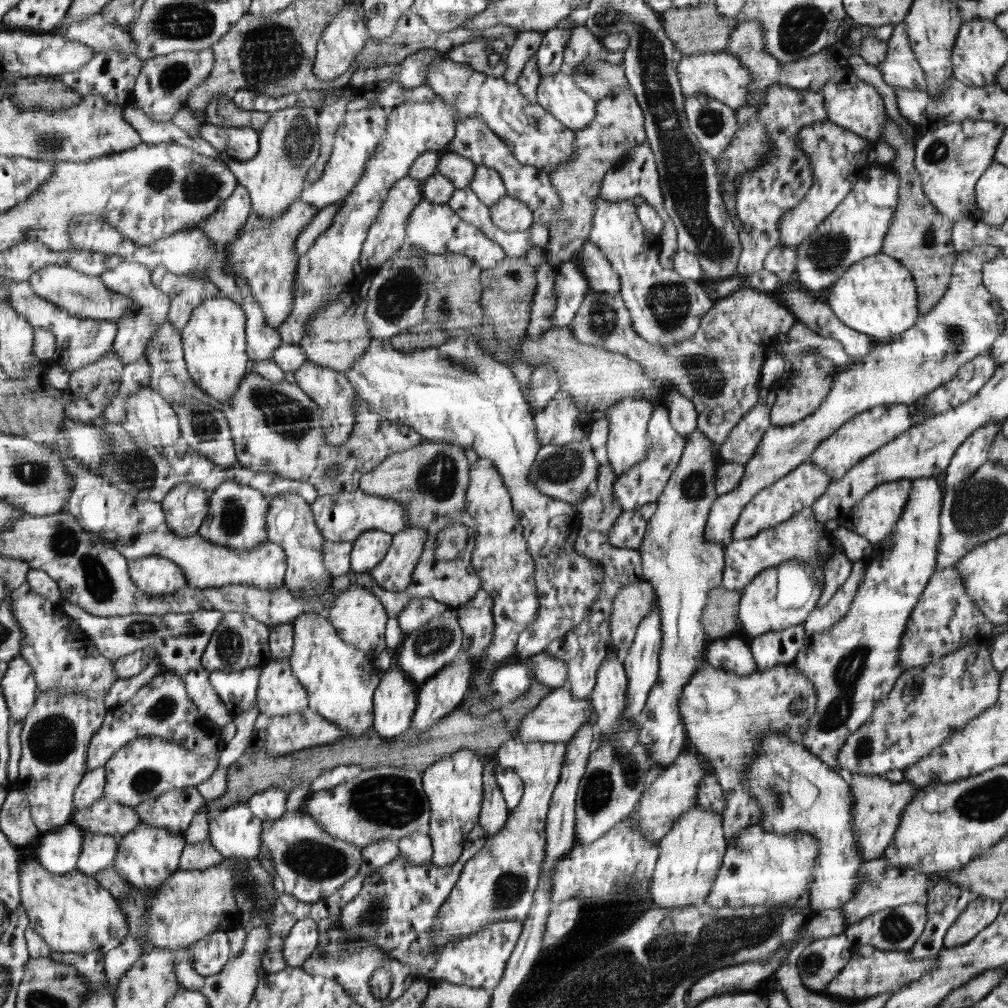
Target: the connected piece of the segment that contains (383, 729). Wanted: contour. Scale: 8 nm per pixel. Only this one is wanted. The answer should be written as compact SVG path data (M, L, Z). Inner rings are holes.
M399 666L383 669L381 677L374 692L374 728L383 739L391 741L409 730L417 707L416 694Z

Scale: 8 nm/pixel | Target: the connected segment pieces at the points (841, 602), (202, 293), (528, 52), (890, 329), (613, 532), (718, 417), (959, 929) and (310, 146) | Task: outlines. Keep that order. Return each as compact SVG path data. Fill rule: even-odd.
M864 559L853 561L851 575L846 582L829 598L829 601L820 607L815 607L811 615L802 624L806 626L806 634L821 634L825 630L830 630L842 617L846 616L858 587L861 585L866 570Z
M156 267L151 272L151 281L156 288L170 296L167 320L180 332L189 321L194 308L202 304L204 299L215 297L219 292L207 280L192 275L177 275L162 267Z
M516 30L516 42L505 56L507 60L507 71L503 74L509 83L516 83L520 76L522 67L529 58L540 48L540 43L546 32L520 31Z
M880 252L846 268L828 290L826 300L848 328L888 342L916 324L920 316L916 287L912 273L899 260Z
M638 510L623 511L610 529L609 542L617 547L638 549L646 532L648 521L640 517Z
M577 255L571 258L568 262L557 264L553 269L555 272L554 290L557 296L557 307L553 314L552 327L570 326L576 338L582 344L604 347L612 352L622 353L624 356L630 357L630 360L638 362L638 364L642 365L642 368L644 368L644 374L646 374L650 380L662 380L664 384L667 384L668 388L674 388L674 390L680 393L680 395L688 398L688 400L694 404L695 410L697 411L697 428L700 429L700 432L704 433L708 439L716 441L718 445L722 445L722 443L727 440L727 437L731 435L732 430L736 428L736 425L740 423L740 419L742 419L748 411L752 411L752 408L755 408L755 405L759 400L758 388L760 388L760 371L762 371L762 365L764 365L766 348L768 348L770 344L774 344L774 340L776 340L778 334L786 335L788 330L790 330L792 323L796 322L795 315L790 311L790 308L782 304L773 293L769 294L763 293L762 291L755 291L754 289L750 289L748 286L743 285L738 290L716 300L715 306L703 316L703 320L699 324L699 330L696 331L691 338L687 338L678 344L673 344L673 346L667 346L667 344L661 344L661 342L659 342L659 344L652 344L651 342L644 340L644 337L640 336L639 333L635 331L634 319L631 316L631 311L621 295L612 295L608 297L602 292L590 290L588 279L583 275L581 264L579 264L579 260L577 260Z
M975 896L968 907L960 913L956 923L952 924L943 938L946 948L959 947L970 942L979 932L996 920L1000 902Z
M287 106L271 113L266 126L260 130L260 152L250 160L236 160L228 156L226 152L217 151L218 157L224 161L228 168L238 178L238 183L251 195L251 208L262 220L279 218L291 204L300 200L306 187L306 175L310 171L320 152L318 107L315 106Z

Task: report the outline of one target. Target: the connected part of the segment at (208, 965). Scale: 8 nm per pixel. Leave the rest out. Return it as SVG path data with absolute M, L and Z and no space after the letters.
M216 931L190 943L187 948L193 958L193 967L200 976L218 974L231 957L226 931Z

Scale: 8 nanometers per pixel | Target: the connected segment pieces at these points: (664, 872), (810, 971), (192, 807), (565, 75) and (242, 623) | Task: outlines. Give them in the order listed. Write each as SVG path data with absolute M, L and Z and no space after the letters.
M699 803L681 815L675 826L659 842L660 855L651 879L650 896L653 908L682 909L702 904L710 894L716 876L723 867L727 849L723 815L704 810Z
M845 934L815 940L806 946L797 960L803 986L814 994L825 994L828 984L851 959L852 949Z
M187 786L145 800L135 811L142 823L165 828L173 834L184 834L198 810L207 806L207 801L197 787Z
M567 69L552 76L542 75L536 91L537 103L575 133L592 122L597 102L583 91Z
M246 612L225 613L223 622L216 627L211 636L211 642L202 657L205 668L212 671L243 671L250 666L263 667L270 662L270 650L268 650L268 628L259 620L252 618Z

